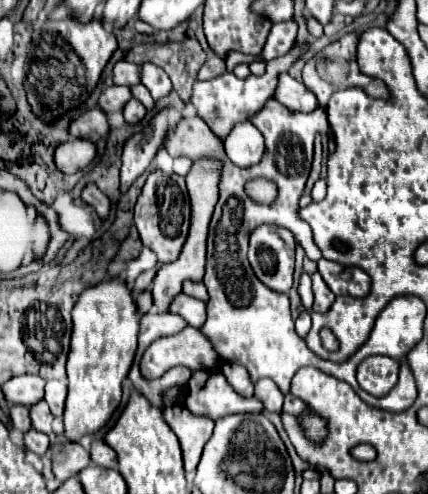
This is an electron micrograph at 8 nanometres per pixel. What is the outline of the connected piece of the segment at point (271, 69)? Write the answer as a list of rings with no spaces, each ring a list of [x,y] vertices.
[[[306,46],[302,48],[292,48],[288,54],[268,60],[266,62],[266,72],[262,76],[254,76],[250,74],[248,78],[240,80],[234,74],[222,74],[218,78],[206,80],[206,82],[196,82],[194,84],[194,94],[192,94],[192,104],[196,108],[196,114],[210,126],[210,130],[218,136],[218,138],[226,138],[228,132],[232,130],[234,124],[250,120],[256,112],[260,112],[264,108],[264,104],[274,96],[276,84],[278,84],[278,76],[282,72],[288,72],[290,66],[306,52]]]

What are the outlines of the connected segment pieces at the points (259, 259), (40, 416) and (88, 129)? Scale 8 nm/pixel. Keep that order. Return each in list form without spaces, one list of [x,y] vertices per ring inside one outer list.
[[[258,226],[250,238],[248,260],[256,278],[274,292],[288,294],[294,282],[294,248],[292,232],[274,226]]]
[[[40,400],[36,406],[30,406],[30,418],[32,418],[32,426],[34,430],[40,430],[44,434],[52,432],[52,412],[48,408],[48,404],[44,400]]]
[[[94,108],[94,110],[86,110],[80,114],[78,120],[72,122],[70,126],[70,134],[76,136],[76,138],[88,138],[92,132],[96,132],[98,136],[108,136],[110,132],[110,126],[108,126],[108,118],[106,114],[100,110],[100,108]]]

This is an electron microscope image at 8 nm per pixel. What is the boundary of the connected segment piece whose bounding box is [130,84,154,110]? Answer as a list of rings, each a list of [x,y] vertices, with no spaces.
[[[140,84],[140,86],[132,86],[130,90],[132,90],[134,98],[138,98],[138,100],[148,108],[148,110],[152,110],[152,108],[154,108],[154,100],[152,100],[152,96],[148,94],[148,90],[146,90],[142,84]]]

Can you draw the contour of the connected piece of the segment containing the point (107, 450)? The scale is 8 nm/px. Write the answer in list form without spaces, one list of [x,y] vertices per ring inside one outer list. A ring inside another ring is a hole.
[[[92,440],[90,454],[92,454],[92,462],[98,464],[98,466],[104,466],[104,468],[118,468],[116,452],[114,452],[104,440]]]

